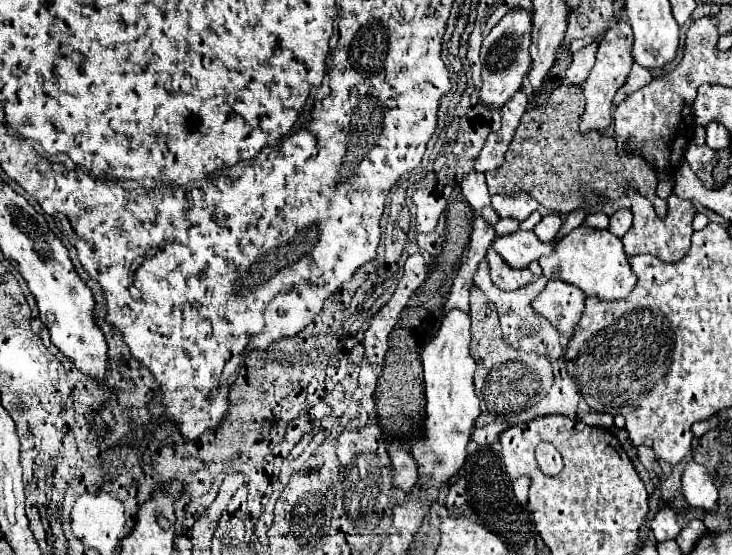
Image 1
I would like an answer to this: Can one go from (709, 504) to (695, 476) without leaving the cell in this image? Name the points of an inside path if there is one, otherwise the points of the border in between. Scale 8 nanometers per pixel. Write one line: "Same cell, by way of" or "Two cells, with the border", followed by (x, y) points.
Same cell, by way of (703, 490)

